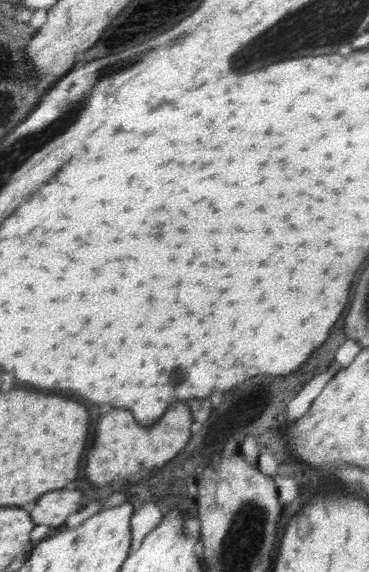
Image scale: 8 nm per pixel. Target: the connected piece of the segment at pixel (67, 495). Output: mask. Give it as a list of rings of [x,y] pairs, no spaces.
[[[52,490],[50,494],[44,494],[34,506],[32,506],[32,510],[30,510],[30,514],[34,514],[34,522],[38,522],[38,524],[46,524],[46,526],[60,526],[60,524],[64,524],[66,519],[70,514],[74,514],[77,510],[82,508],[82,506],[78,506],[78,504],[84,504],[84,502],[80,502],[82,500],[82,492],[78,492],[78,490]]]

